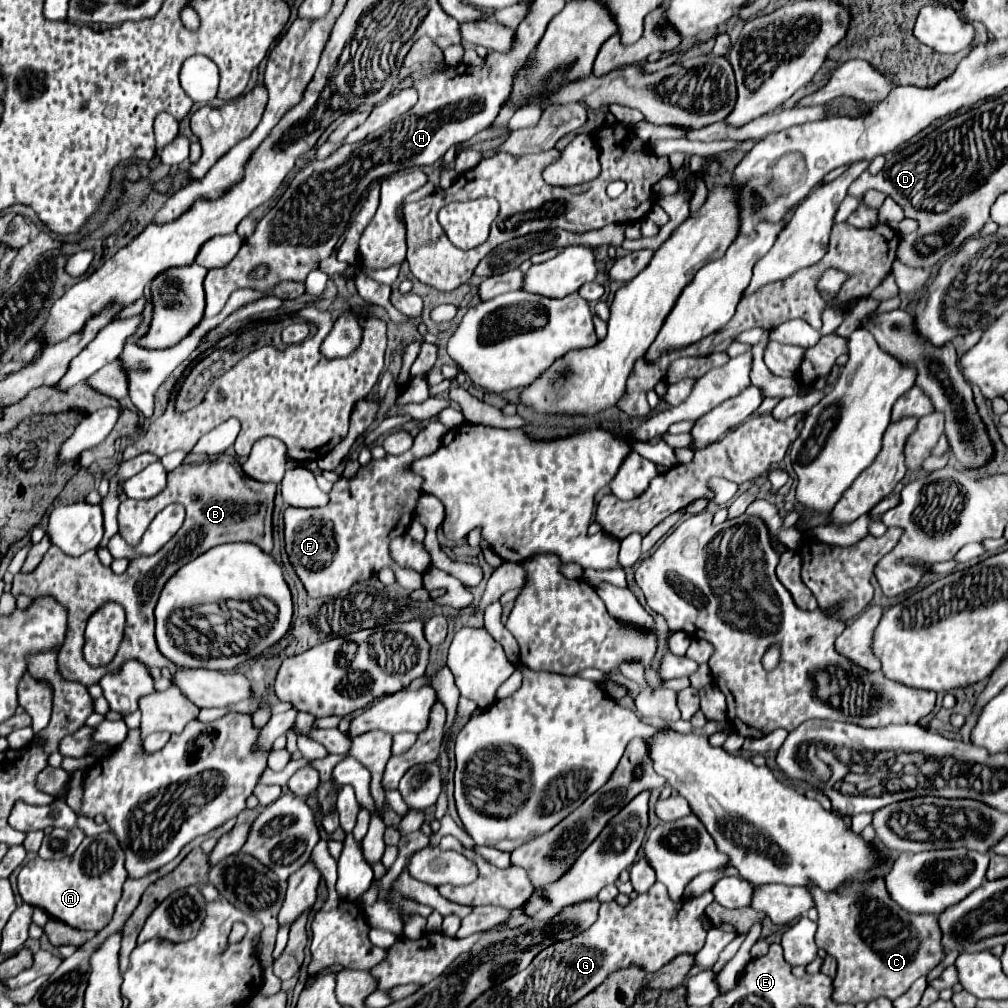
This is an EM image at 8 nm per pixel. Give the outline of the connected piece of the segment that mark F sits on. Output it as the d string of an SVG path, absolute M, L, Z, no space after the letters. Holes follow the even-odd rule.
M432 420L416 436L414 446L404 454L386 454L380 460L370 460L358 470L354 478L338 476L330 490L330 500L320 508L286 508L284 510L284 540L288 558L308 590L310 598L330 598L350 590L360 580L366 582L382 568L390 566L400 586L408 590L420 590L422 574L412 568L402 568L390 556L390 536L408 530L416 504L422 492L422 478L408 472L412 460L434 452L438 442L446 434L446 428ZM420 452L420 454L418 454Z

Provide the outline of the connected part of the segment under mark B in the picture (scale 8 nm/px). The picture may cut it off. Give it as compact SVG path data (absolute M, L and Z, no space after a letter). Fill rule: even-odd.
M222 454L216 460L204 460L200 464L180 464L176 470L168 472L168 486L158 496L148 500L124 500L120 504L118 512L118 524L120 534L128 542L128 546L138 546L142 534L148 530L152 518L164 510L172 502L180 502L186 508L186 520L182 528L176 532L176 536L156 554L152 556L136 556L130 560L124 574L116 575L110 567L104 566L92 549L79 557L62 554L58 546L50 546L44 554L42 562L32 572L20 572L14 576L12 594L26 594L30 598L52 594L68 608L70 614L70 626L66 632L66 646L58 652L58 672L64 680L80 682L84 686L98 684L104 674L116 672L126 660L140 660L146 666L156 668L170 668L172 674L180 670L174 662L170 662L156 644L154 636L154 608L158 602L158 596L168 582L170 576L174 576L184 564L198 558L206 550L226 544L226 542L252 542L260 546L264 552L272 550L272 510L274 510L274 494L276 484L272 482L258 482L244 474L238 460L230 454ZM248 524L262 524L262 534L266 534L266 540L254 540L248 532ZM106 600L116 600L126 608L126 634L122 640L122 646L116 654L116 658L106 668L90 668L88 662L82 658L82 630L86 628L86 622L90 614L102 606Z

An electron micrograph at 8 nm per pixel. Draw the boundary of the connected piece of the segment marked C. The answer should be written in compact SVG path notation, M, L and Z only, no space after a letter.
M868 878L868 880L852 880L852 882L846 882L842 884L838 890L830 890L830 892L824 892L822 888L818 888L814 882L810 882L810 886L806 886L814 898L814 904L816 904L816 910L820 914L818 918L818 932L816 932L816 942L818 942L818 948L826 950L830 956L834 956L838 960L838 974L834 978L834 1000L836 1002L870 1002L874 998L880 998L880 996L886 996L890 1000L896 1000L898 996L902 996L916 978L928 974L942 958L944 958L944 948L940 944L940 930L938 930L938 918L934 914L910 914L906 910L902 910L888 894L886 886L884 886L884 878Z

